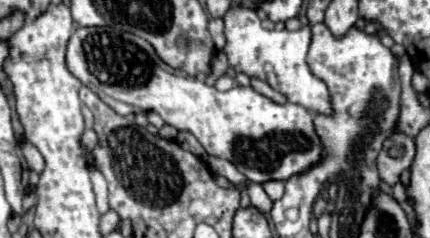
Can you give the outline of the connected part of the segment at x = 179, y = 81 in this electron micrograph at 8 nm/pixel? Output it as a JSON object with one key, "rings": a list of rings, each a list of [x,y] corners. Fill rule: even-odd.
{"rings":[[[78,27],[68,39],[66,67],[94,93],[110,95],[122,103],[134,105],[144,111],[156,111],[168,125],[176,127],[178,131],[190,131],[200,141],[208,155],[228,159],[252,183],[266,183],[270,179],[286,181],[288,177],[306,171],[322,157],[322,145],[312,125],[312,113],[302,105],[294,103],[278,105],[266,99],[264,95],[256,93],[252,87],[240,85],[222,93],[216,87],[210,87],[204,81],[190,77],[182,69],[172,69],[170,65],[166,65],[164,61],[160,61],[160,57],[156,55],[148,41],[132,33],[124,33],[112,27]]]}

